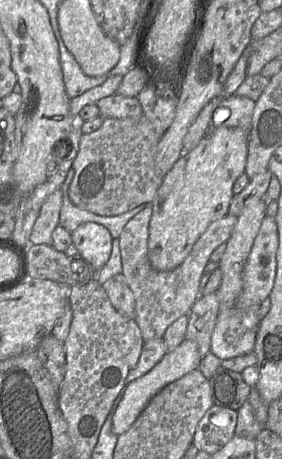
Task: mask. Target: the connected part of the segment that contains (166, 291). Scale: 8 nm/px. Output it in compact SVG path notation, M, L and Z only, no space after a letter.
M152 204L135 215L123 228L119 237L122 273L135 299L135 322L144 341L163 338L167 328L183 315L188 315L200 296L200 280L211 254L230 238L238 217L227 214L213 221L199 237L187 258L171 271L155 270L148 258L149 222Z

